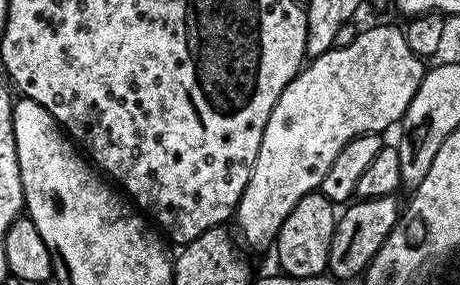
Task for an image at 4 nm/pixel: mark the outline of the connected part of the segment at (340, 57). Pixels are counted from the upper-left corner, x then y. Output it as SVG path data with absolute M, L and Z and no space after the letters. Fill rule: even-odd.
M399 25L361 29L353 43L337 46L311 59L290 84L286 84L282 96L278 96L274 104L274 112L270 112L270 120L266 120L256 163L236 206L234 223L240 229L239 241L252 250L264 250L267 246L269 249L286 216L294 212L294 204L298 204L302 196L319 191L322 176L326 176L330 164L334 164L338 152L342 152L350 140L363 134L380 134L399 123L406 108L410 108L410 100L414 100L414 92L418 92L418 84L422 84L425 73L425 59L410 52L410 44L406 44L406 36Z

